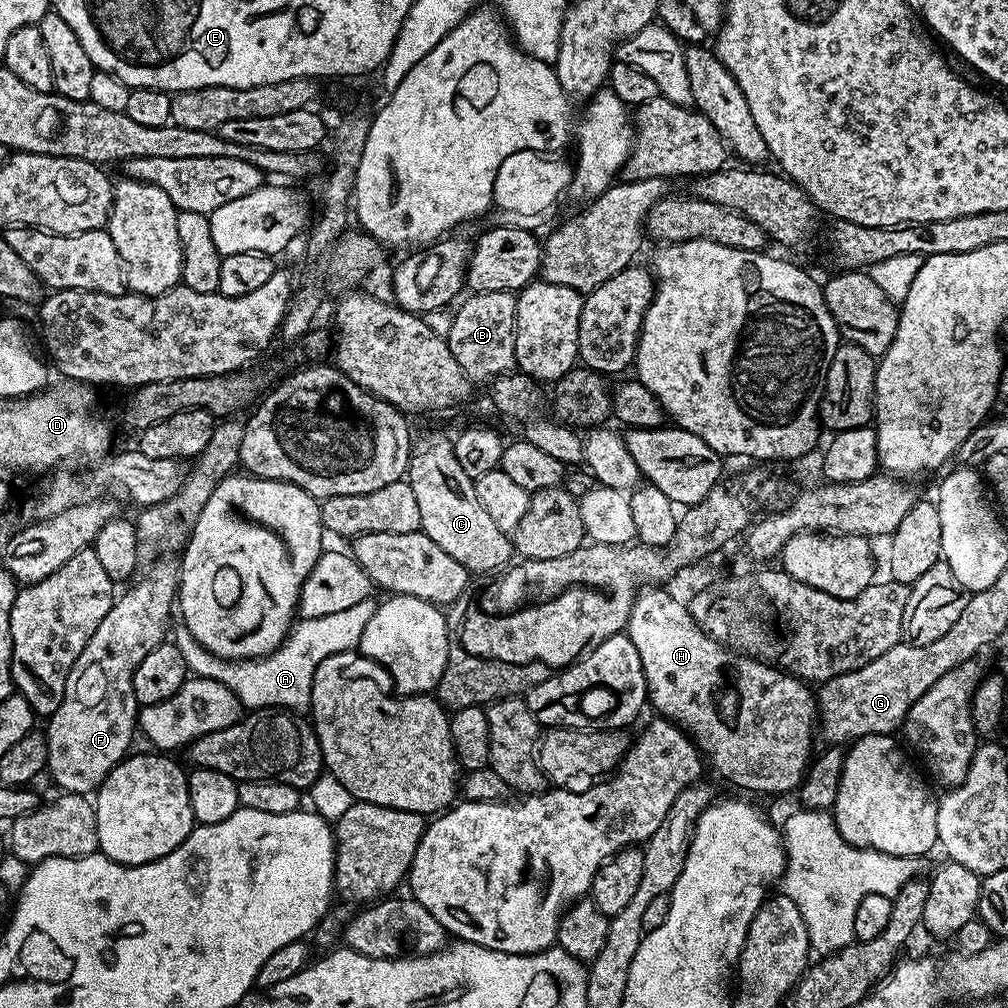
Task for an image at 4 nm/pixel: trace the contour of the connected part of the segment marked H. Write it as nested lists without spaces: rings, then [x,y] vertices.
[[[649,587],[637,591],[633,601],[630,616],[628,618],[628,626],[626,635],[630,638],[630,642],[634,642],[634,646],[638,650],[638,658],[642,658],[642,670],[646,674],[646,686],[648,687],[648,699],[651,707],[656,707],[661,717],[665,720],[672,721],[673,724],[680,725],[692,741],[695,742],[697,748],[700,749],[705,761],[721,776],[724,780],[729,780],[736,788],[745,788],[748,792],[765,792],[766,795],[772,796],[775,792],[792,792],[795,793],[800,785],[804,783],[804,778],[808,770],[808,765],[813,759],[812,752],[812,732],[818,728],[818,700],[804,680],[797,678],[795,675],[789,674],[787,671],[781,670],[774,666],[771,668],[768,662],[763,659],[753,659],[751,656],[739,655],[731,649],[724,647],[714,638],[710,637],[696,624],[694,618],[688,610],[688,605],[682,599],[675,600],[668,592],[663,592],[663,587]]]

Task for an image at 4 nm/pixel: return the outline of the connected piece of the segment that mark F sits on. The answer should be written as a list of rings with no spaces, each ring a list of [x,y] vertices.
[[[164,554],[147,565],[148,573],[133,588],[117,595],[110,606],[110,614],[102,618],[94,638],[86,642],[86,650],[74,662],[70,678],[66,678],[66,694],[62,706],[47,717],[46,735],[48,738],[47,775],[52,775],[54,783],[61,793],[73,792],[79,796],[95,793],[112,769],[129,755],[128,747],[132,744],[132,735],[138,732],[138,705],[134,694],[134,670],[138,662],[154,650],[154,646],[165,643],[164,631],[168,628],[168,619],[174,616],[174,605],[178,600],[180,586],[180,562],[175,555]]]

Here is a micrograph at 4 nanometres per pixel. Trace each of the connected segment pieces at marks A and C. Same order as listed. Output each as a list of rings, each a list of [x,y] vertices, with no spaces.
[[[369,598],[358,602],[358,606],[338,610],[335,614],[325,614],[323,618],[301,619],[289,631],[283,644],[275,648],[269,656],[250,660],[221,660],[213,652],[206,651],[187,630],[180,630],[174,636],[174,642],[178,650],[182,650],[182,658],[186,658],[189,673],[222,682],[239,698],[245,709],[304,710],[312,703],[314,670],[318,670],[318,666],[323,660],[330,658],[330,654],[351,652],[359,645],[362,630],[366,628],[366,622],[370,622],[376,606],[377,601]]]
[[[436,434],[417,450],[415,447],[409,457],[406,481],[419,507],[420,530],[456,562],[461,562],[470,574],[503,569],[508,564],[506,562],[513,559],[511,537],[491,521],[490,514],[478,501],[475,481],[469,478],[454,457],[449,437]]]

